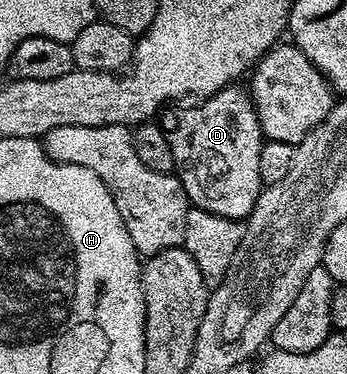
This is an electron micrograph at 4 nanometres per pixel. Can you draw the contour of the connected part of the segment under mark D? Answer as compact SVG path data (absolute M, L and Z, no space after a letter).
M240 86L223 88L207 100L201 100L191 106L165 107L159 113L158 120L170 142L170 151L174 153L175 175L180 177L189 201L195 207L218 214L222 218L243 221L251 216L262 191L258 174L258 154L266 142L266 137L260 131L251 95L245 89L243 92L236 87Z

